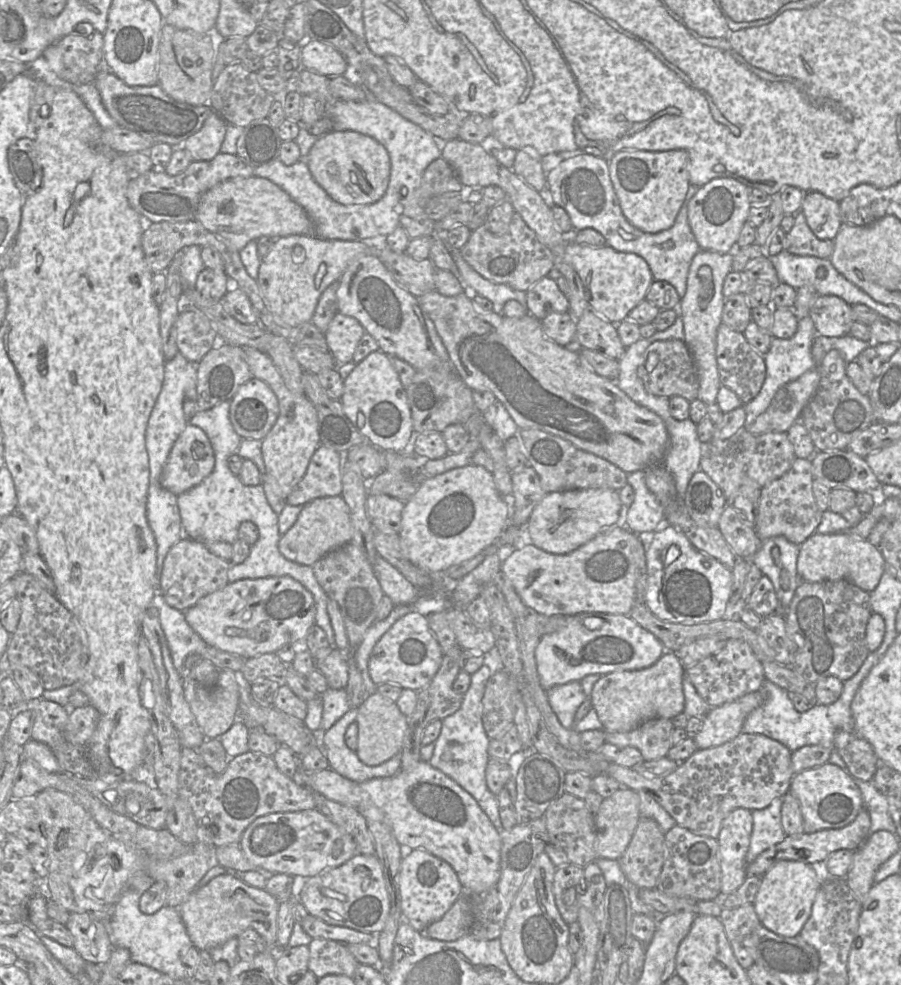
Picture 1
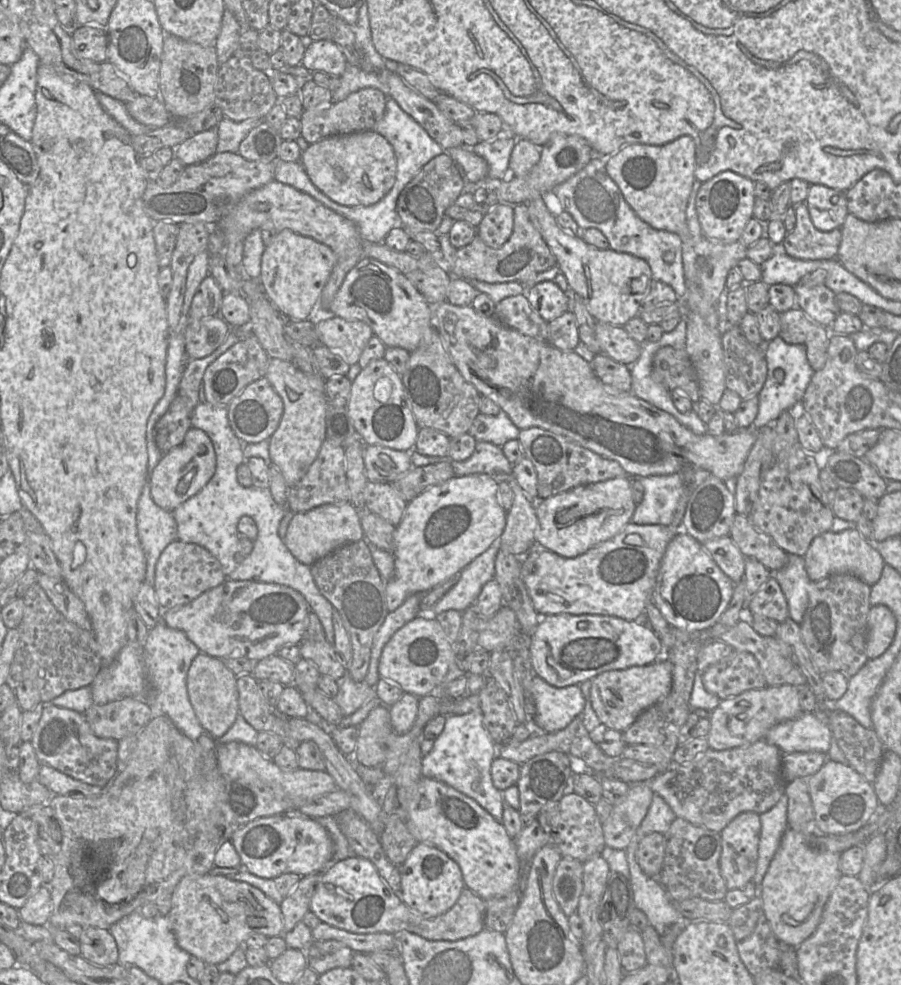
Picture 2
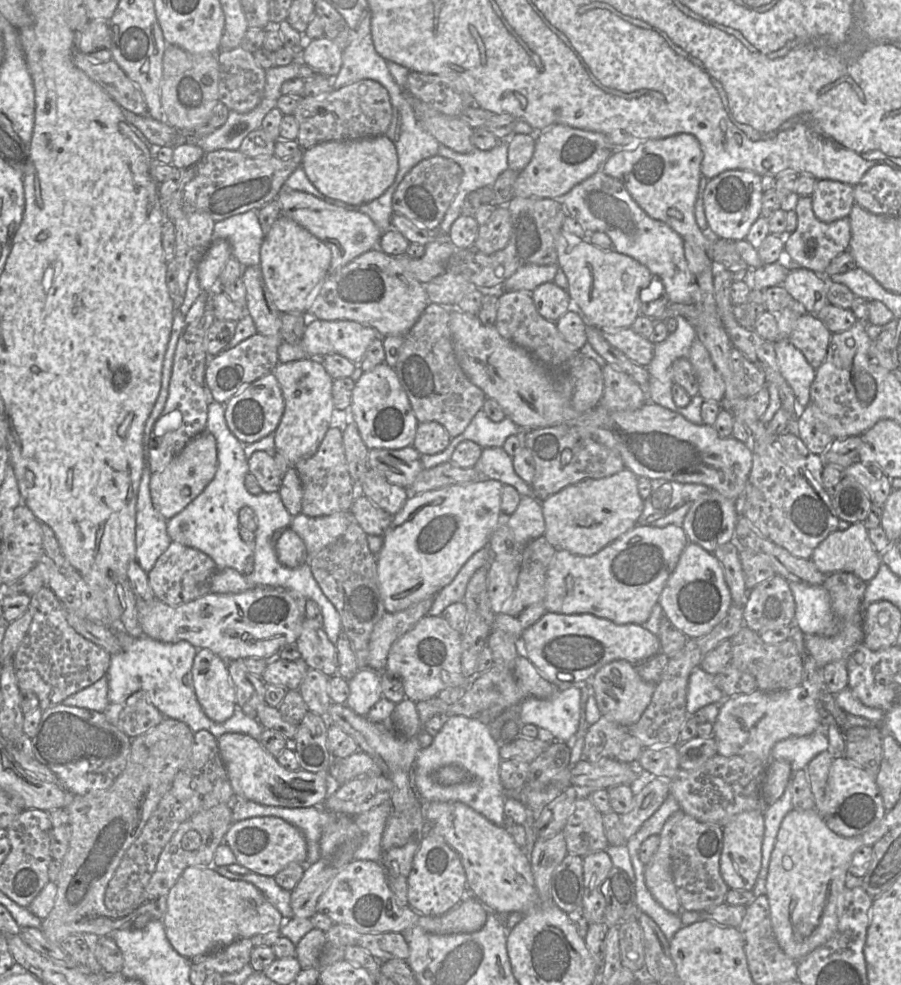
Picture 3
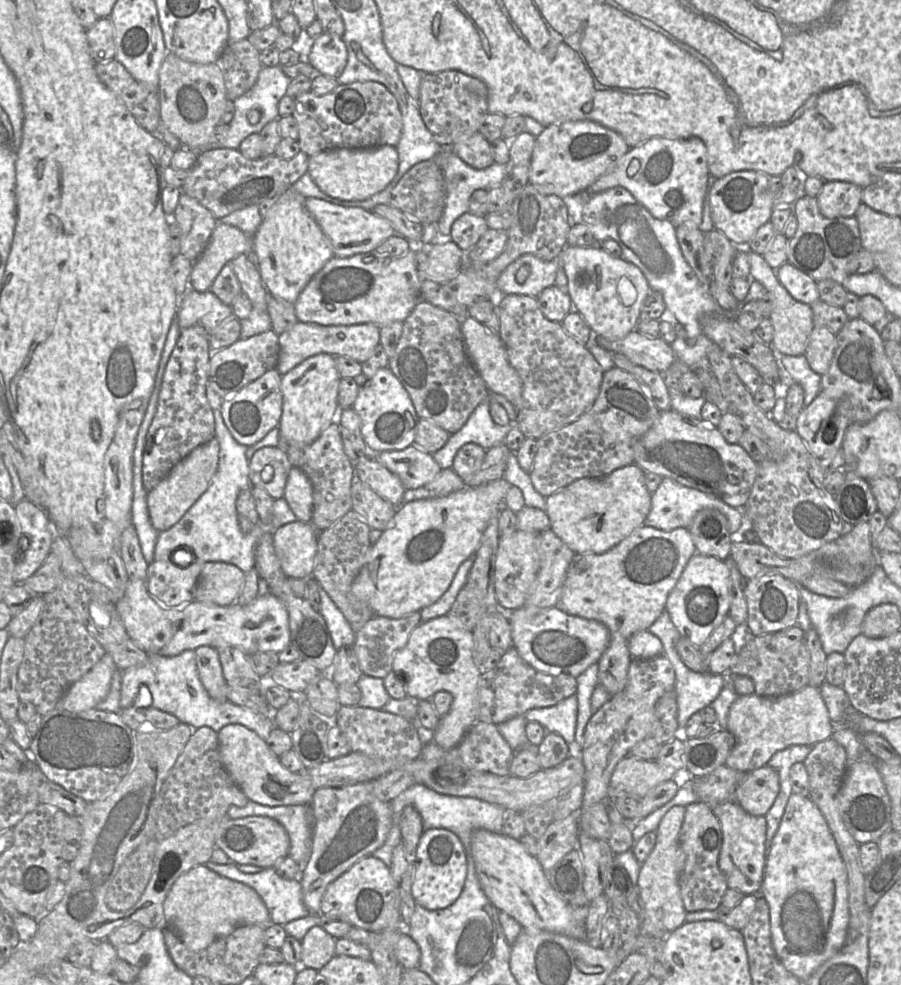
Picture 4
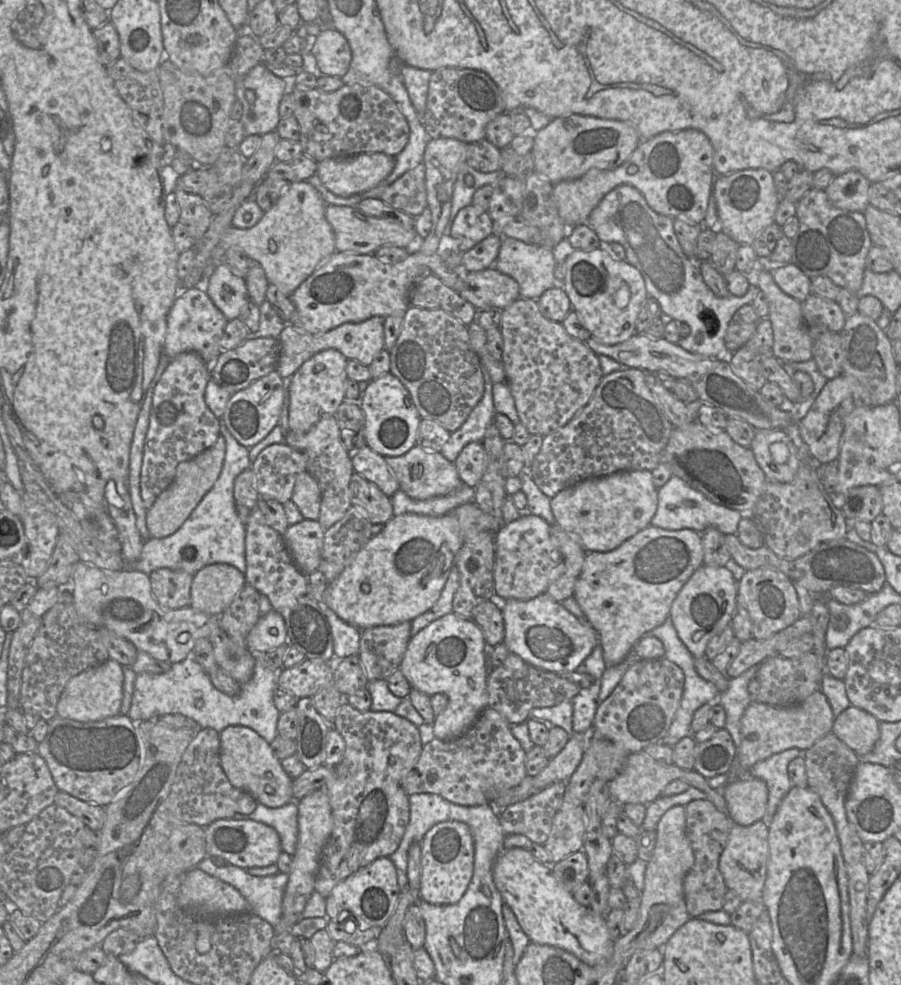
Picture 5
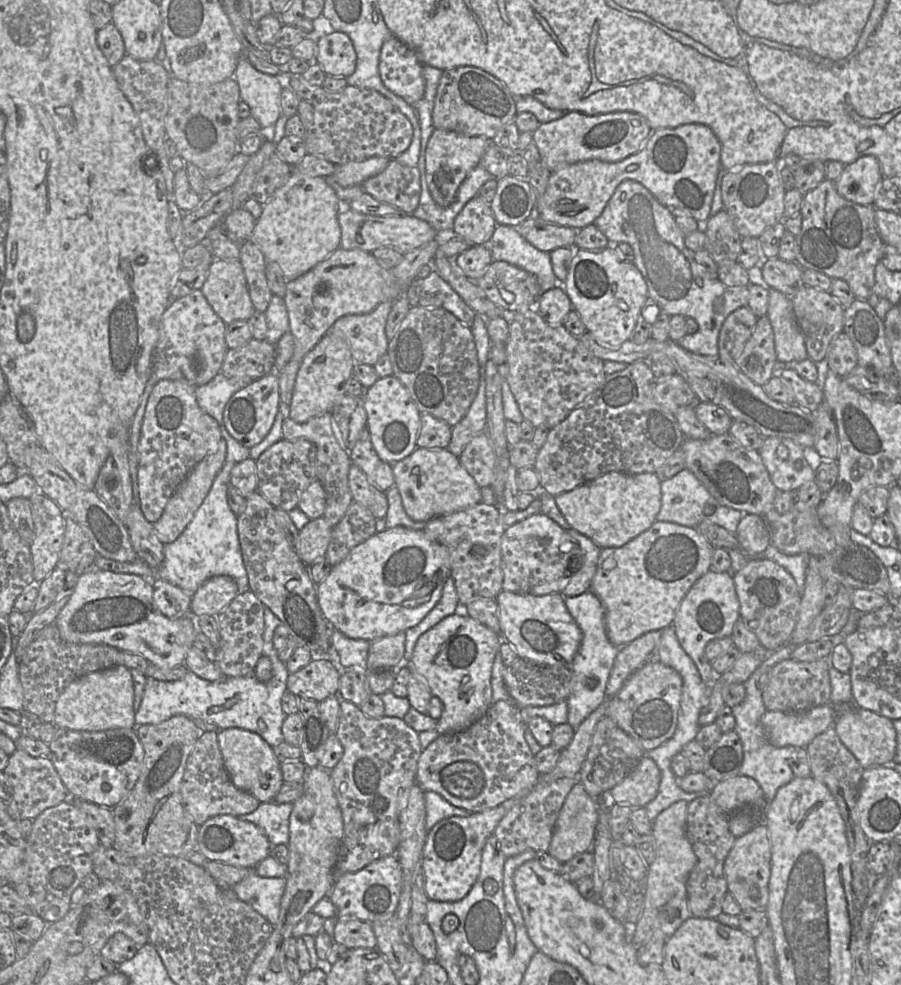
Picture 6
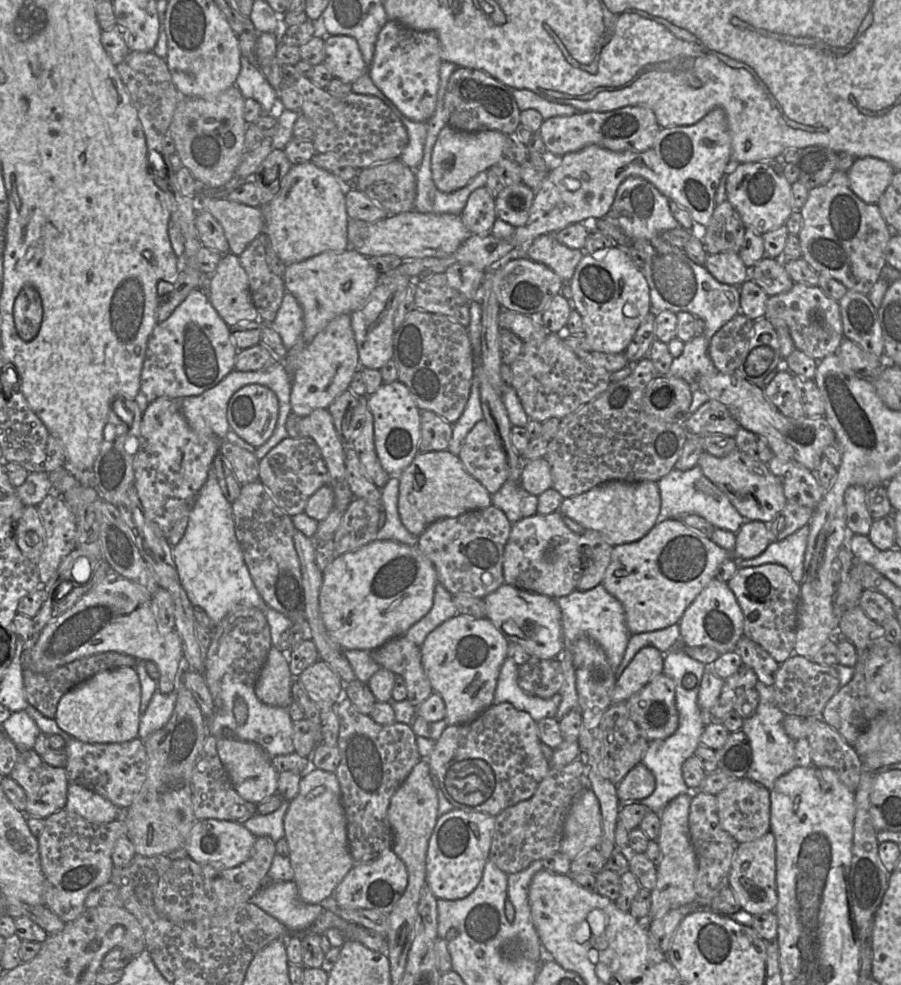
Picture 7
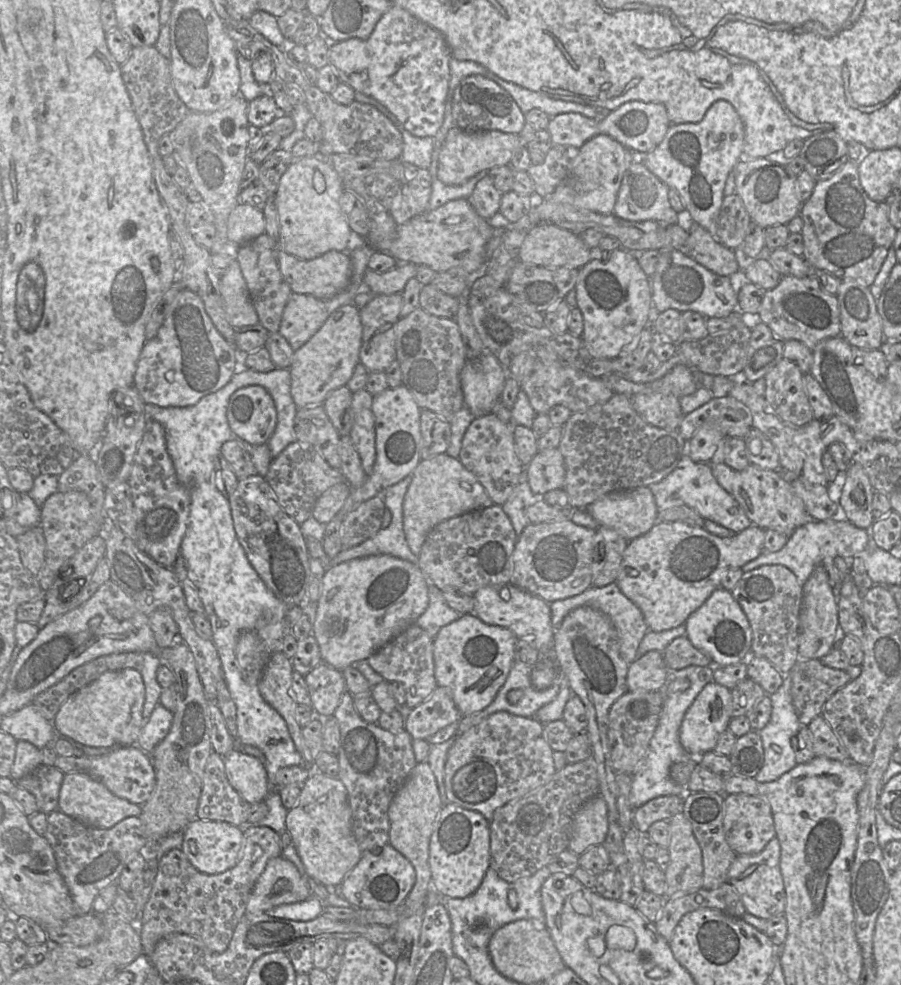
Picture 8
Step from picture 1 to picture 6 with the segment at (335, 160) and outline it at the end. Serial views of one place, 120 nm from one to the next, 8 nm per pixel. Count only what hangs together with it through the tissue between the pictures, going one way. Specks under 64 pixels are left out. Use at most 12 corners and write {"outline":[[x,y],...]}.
{"outline":[[389,158],[336,165],[334,180],[342,187],[361,185],[381,173]]}

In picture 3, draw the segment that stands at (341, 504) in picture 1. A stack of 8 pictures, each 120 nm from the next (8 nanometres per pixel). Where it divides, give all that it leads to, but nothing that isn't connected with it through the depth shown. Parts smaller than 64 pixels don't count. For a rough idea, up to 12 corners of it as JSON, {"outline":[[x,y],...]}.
{"outline":[[350,511],[320,517],[300,513],[289,527],[311,558],[341,537]]}

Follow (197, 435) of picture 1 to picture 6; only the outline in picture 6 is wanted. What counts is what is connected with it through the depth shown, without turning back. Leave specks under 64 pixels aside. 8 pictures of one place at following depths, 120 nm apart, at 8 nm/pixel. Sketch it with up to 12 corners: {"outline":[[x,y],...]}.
{"outline":[[218,450],[201,460],[153,523],[163,544],[175,541],[209,493],[226,459]]}

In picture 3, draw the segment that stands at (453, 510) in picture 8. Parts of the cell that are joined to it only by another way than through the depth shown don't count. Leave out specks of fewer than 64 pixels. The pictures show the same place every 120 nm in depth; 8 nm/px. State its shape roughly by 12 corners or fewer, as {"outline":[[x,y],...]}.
{"outline":[[413,446],[371,449],[368,468],[409,487],[424,469]]}

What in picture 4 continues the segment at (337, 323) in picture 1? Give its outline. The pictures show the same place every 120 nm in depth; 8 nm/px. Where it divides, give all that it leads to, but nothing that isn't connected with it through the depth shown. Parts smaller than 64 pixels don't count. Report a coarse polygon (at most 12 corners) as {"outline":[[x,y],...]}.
{"outline":[[297,322],[279,335],[284,375],[320,353],[362,364],[379,344],[373,323]]}

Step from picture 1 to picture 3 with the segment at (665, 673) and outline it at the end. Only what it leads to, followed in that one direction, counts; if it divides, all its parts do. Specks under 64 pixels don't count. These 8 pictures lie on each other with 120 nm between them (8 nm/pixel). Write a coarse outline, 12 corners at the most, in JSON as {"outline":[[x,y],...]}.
{"outline":[[625,660],[592,678],[601,715],[637,723],[656,684]]}

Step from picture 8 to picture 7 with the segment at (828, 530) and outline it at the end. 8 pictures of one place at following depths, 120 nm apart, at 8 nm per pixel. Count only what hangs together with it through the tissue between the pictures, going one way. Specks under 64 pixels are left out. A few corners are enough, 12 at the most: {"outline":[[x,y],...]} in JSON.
{"outline":[[809,525],[780,541],[771,541],[739,568],[784,566],[802,580]]}

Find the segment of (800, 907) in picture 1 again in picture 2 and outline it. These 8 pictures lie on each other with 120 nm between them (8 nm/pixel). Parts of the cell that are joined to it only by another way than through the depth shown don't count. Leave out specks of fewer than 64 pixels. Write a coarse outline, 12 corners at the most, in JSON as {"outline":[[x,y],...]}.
{"outline":[[786,830],[758,892],[775,936],[815,932],[841,854]]}

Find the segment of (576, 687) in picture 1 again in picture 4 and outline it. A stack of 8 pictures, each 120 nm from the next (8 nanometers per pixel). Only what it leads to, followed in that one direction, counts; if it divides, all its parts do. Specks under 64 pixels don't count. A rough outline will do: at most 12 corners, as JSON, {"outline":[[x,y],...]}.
{"outline":[[574,694],[554,706],[523,716],[546,731],[575,740],[578,699]]}

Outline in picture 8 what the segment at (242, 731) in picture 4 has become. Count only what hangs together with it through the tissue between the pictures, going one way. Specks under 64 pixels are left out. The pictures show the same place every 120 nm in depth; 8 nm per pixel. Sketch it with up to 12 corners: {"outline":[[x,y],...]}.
{"outline":[[236,749],[222,757],[250,804],[271,791],[264,762]]}

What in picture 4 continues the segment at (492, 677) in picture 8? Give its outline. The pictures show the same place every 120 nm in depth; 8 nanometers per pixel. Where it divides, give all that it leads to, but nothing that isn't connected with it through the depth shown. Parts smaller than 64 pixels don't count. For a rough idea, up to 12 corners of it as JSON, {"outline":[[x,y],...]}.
{"outline":[[421,622],[393,658],[407,697],[453,696],[433,742],[458,745],[478,721],[482,670],[471,631]]}

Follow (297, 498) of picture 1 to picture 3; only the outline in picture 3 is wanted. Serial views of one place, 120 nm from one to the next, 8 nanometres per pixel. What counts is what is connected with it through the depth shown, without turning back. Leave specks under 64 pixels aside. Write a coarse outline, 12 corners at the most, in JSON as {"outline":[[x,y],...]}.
{"outline":[[336,420],[316,453],[299,460],[301,513],[350,511],[343,425]]}

